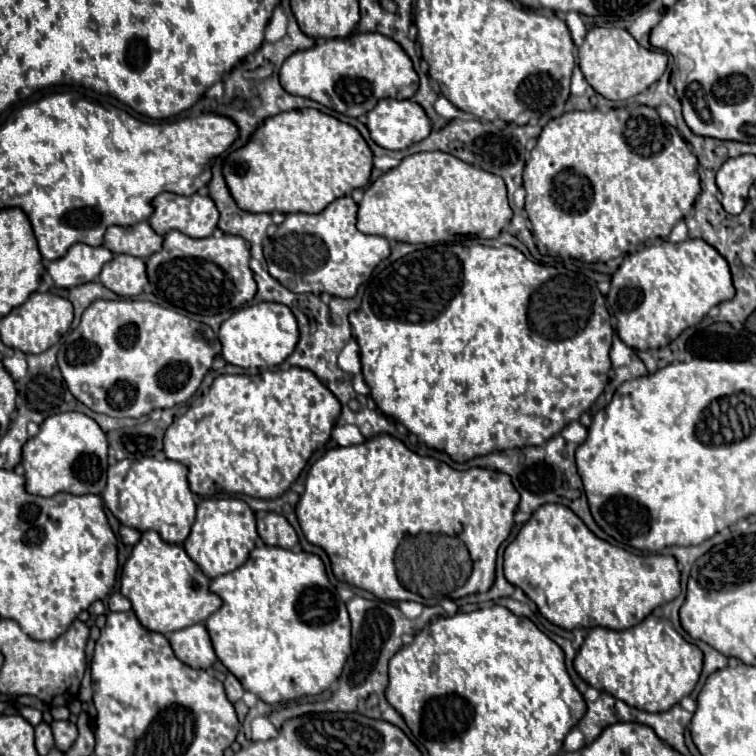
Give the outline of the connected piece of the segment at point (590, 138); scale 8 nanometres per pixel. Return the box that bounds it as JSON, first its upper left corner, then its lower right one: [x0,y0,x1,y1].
[524,106,701,262]

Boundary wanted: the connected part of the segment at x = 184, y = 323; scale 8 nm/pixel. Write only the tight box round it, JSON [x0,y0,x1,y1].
[58,300,220,418]

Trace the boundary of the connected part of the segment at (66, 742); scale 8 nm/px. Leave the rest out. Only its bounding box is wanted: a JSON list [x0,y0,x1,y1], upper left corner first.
[50,720,78,752]

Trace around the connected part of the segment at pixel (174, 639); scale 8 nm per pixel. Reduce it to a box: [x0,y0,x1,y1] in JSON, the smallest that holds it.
[168,624,216,668]

